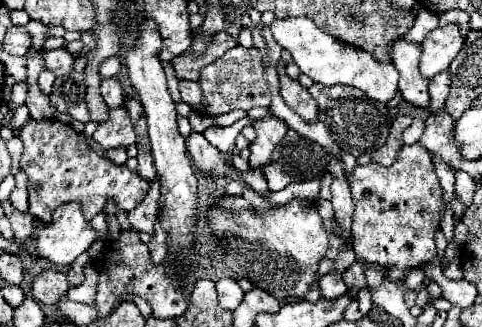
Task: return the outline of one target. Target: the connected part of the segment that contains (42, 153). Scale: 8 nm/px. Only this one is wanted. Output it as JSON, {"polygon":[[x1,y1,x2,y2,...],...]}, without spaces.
{"polygon":[[30,120,22,126,20,138,24,142,20,168,28,176,30,214,42,222,48,222,52,218,52,212,66,202,80,204,84,218,92,220,98,212,104,210,108,198,114,198,118,208,132,210,148,194,150,184,146,180,130,172,128,166,116,166,108,158,98,156,88,146,84,134,76,132,70,124,62,124,58,120]]}

